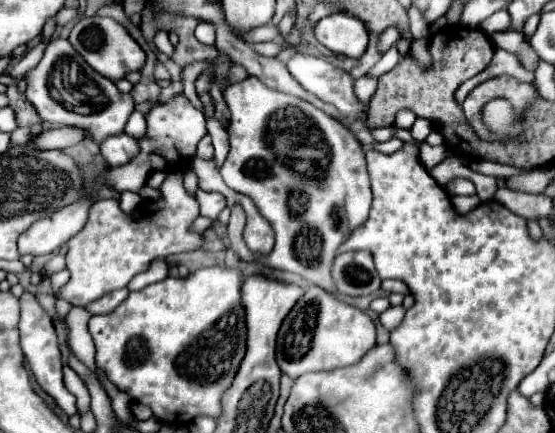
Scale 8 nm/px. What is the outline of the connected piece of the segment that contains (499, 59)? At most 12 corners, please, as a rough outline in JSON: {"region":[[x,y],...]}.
{"region":[[496,50],[490,66],[456,90],[462,104],[474,86],[498,74],[518,82],[534,82],[534,74],[518,64],[516,56]]}

